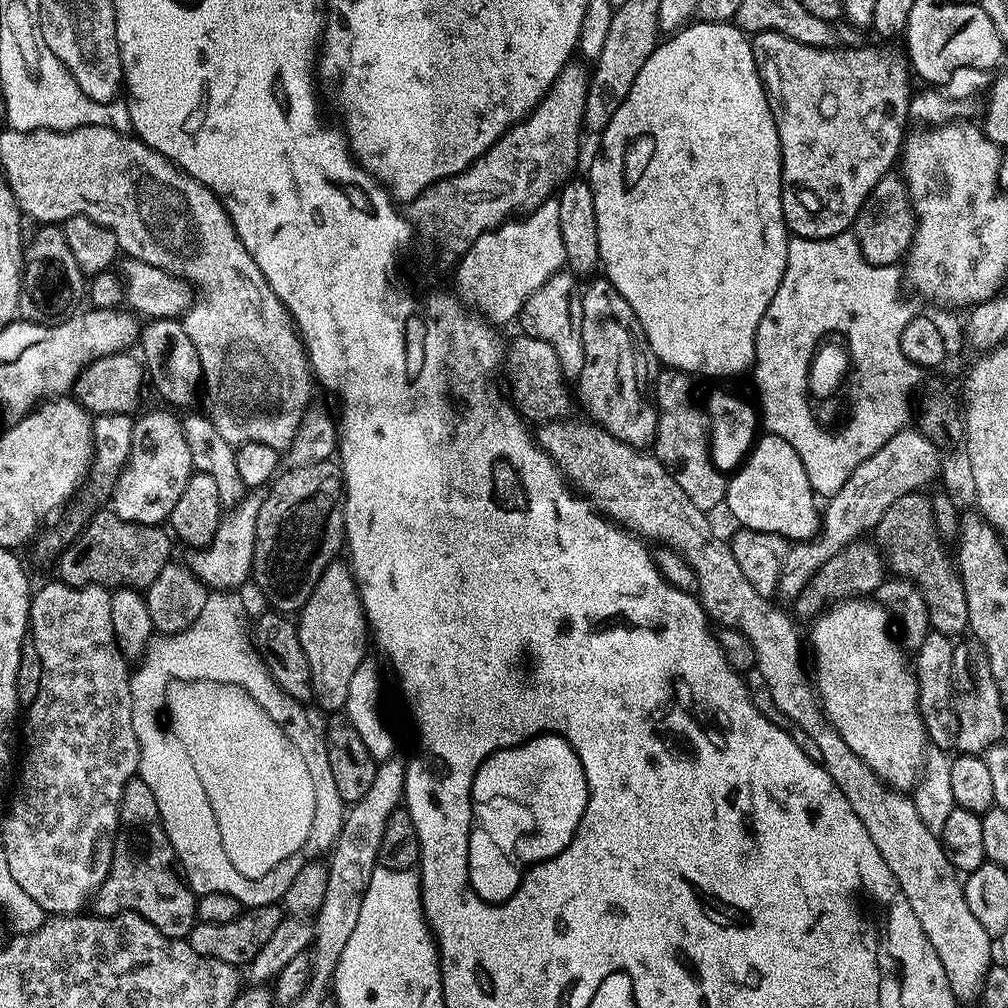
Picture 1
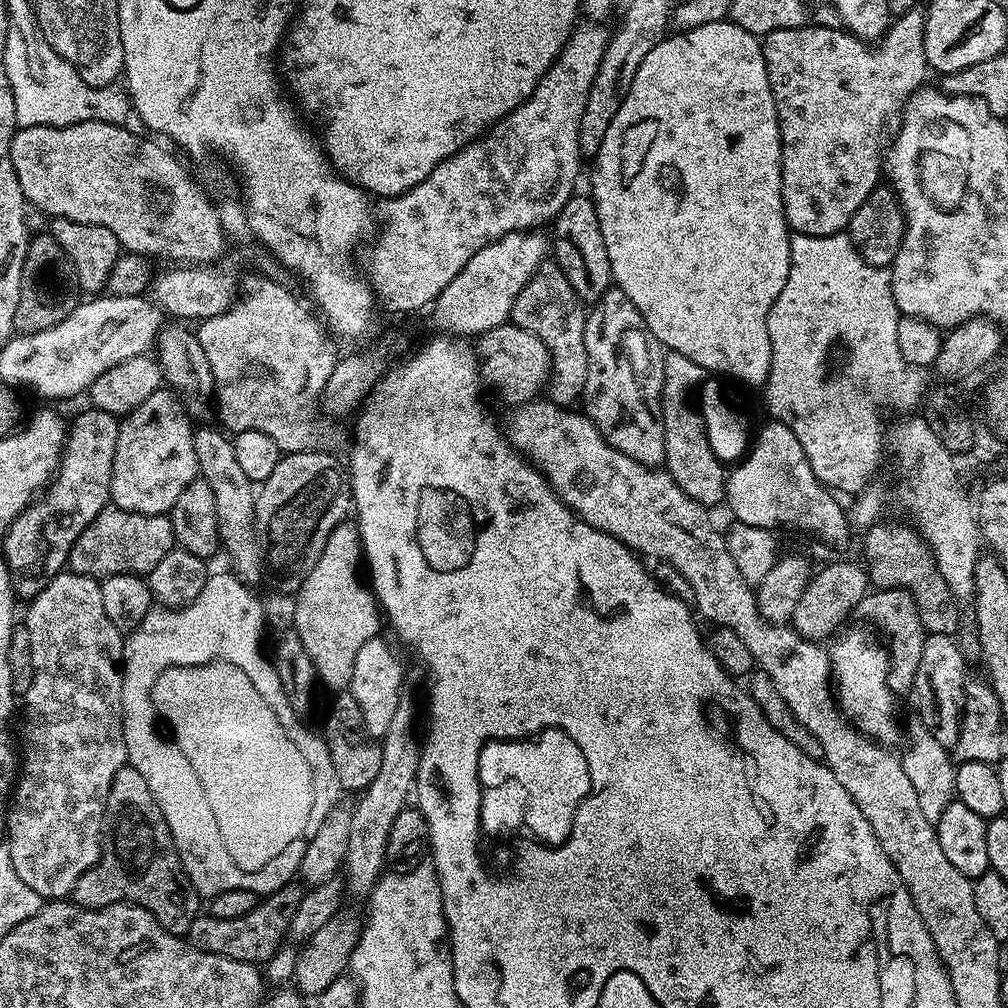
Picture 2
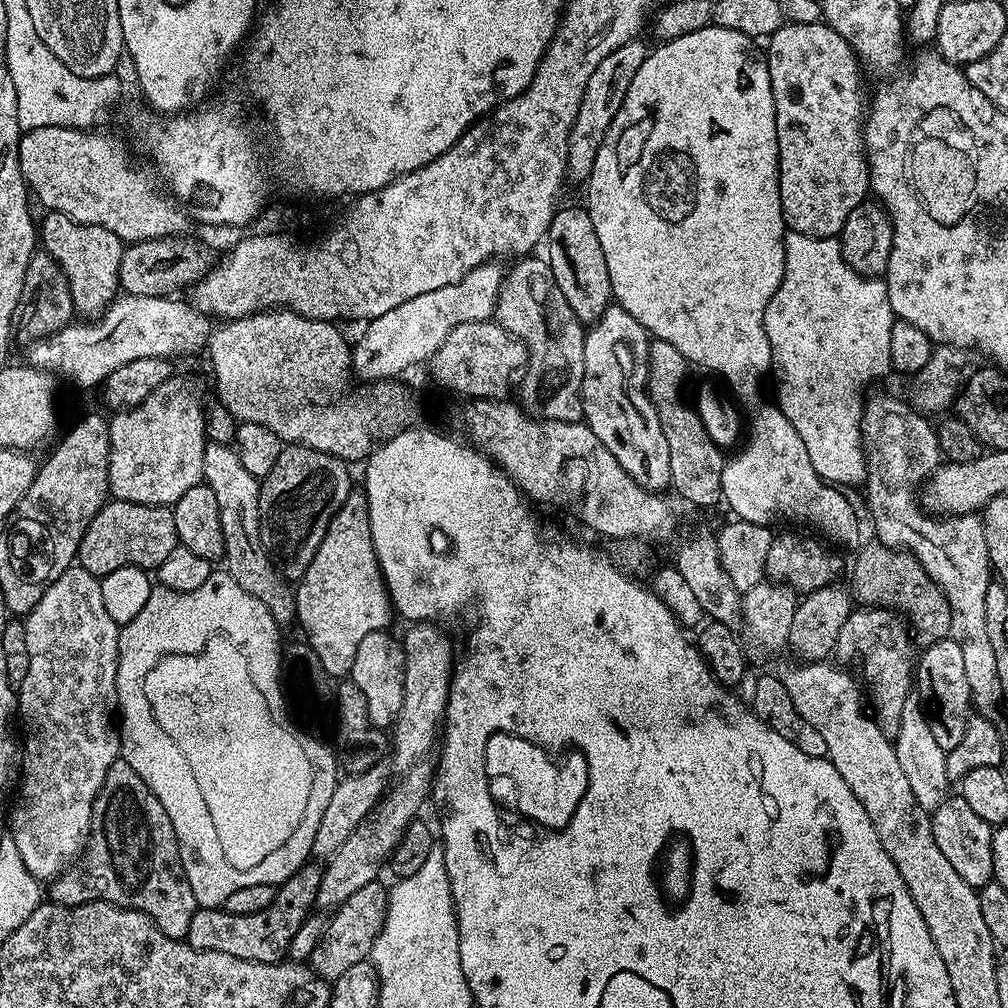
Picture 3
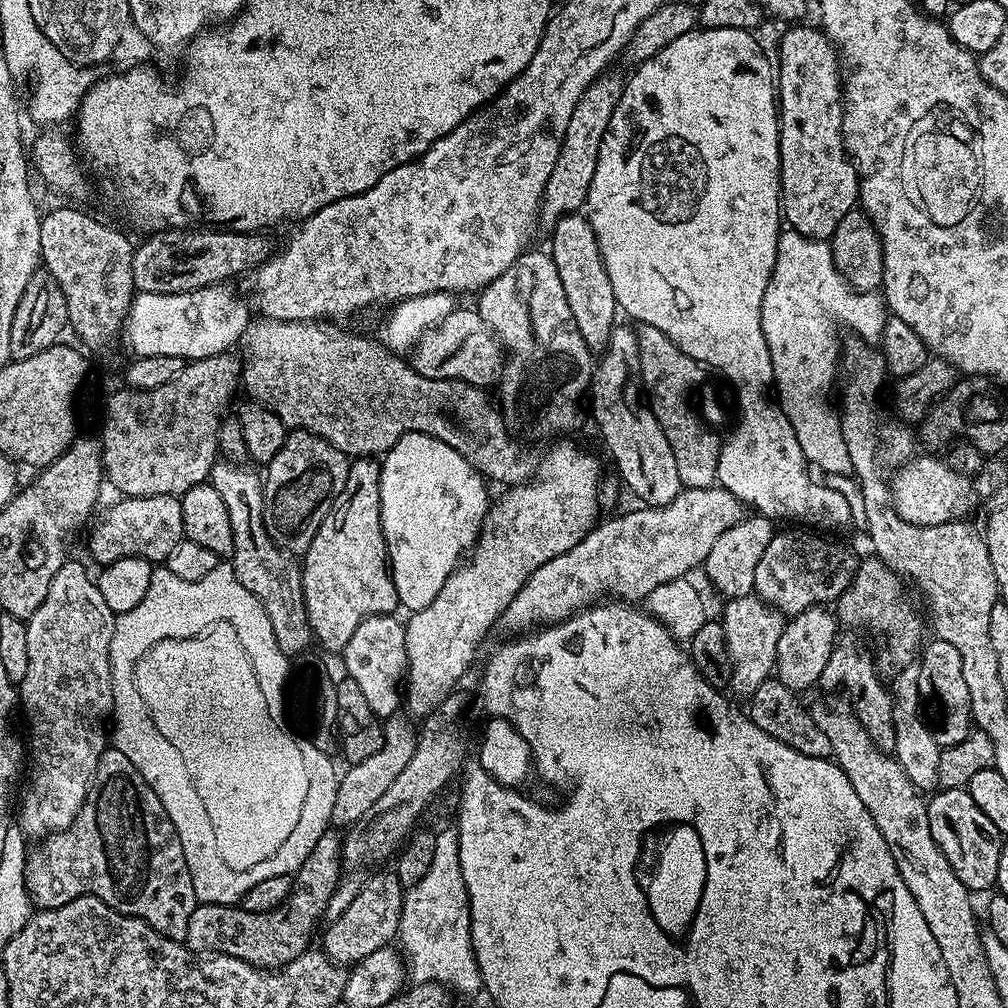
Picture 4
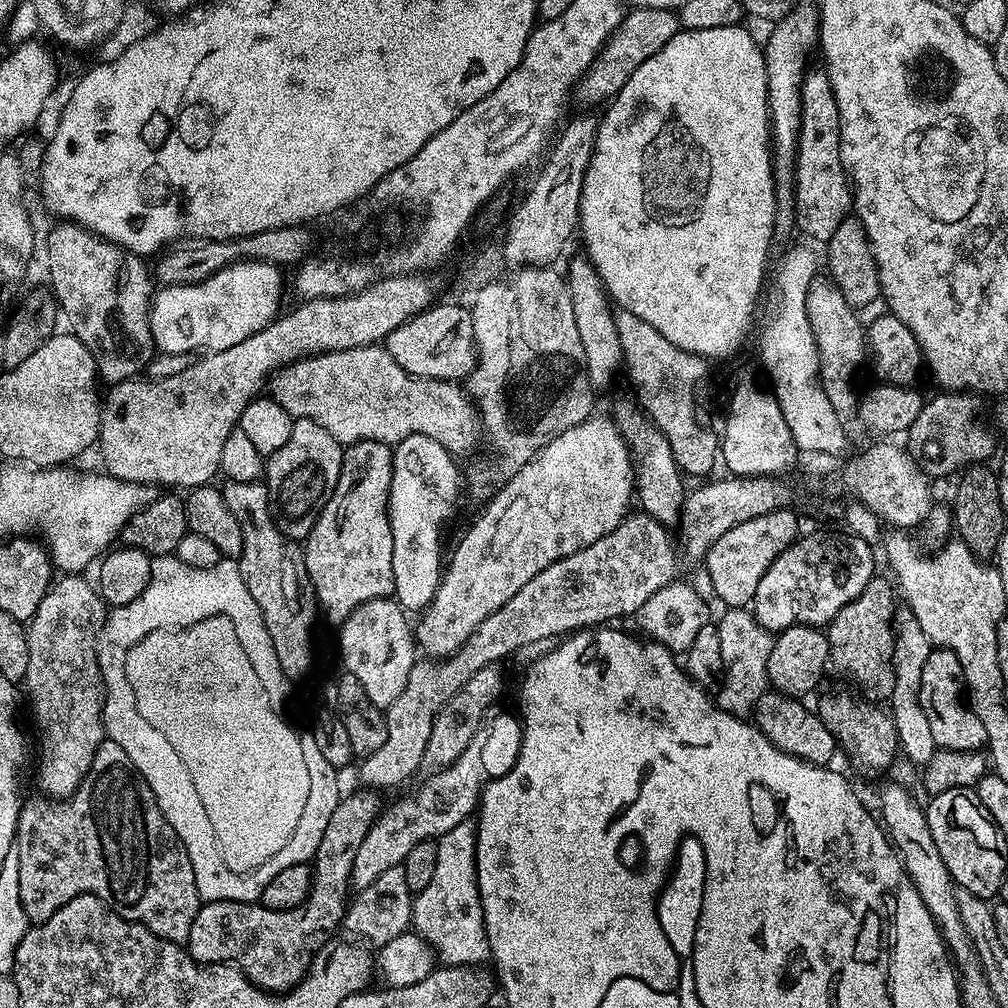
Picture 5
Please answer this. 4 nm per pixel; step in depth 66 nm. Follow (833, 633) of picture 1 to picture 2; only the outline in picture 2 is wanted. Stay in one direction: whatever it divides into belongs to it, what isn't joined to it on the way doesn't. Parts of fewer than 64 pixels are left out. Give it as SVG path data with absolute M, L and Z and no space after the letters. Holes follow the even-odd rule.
M860 632L843 636L830 648L832 680L838 707L865 736L876 738L879 732L890 731L896 720L897 701L888 686L888 654L881 645L879 648L870 637L863 636Z

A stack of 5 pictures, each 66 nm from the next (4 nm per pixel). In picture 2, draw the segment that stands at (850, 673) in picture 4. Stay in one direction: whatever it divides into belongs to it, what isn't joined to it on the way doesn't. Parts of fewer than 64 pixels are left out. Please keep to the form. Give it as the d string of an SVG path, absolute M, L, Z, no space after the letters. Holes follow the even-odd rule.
M877 588L856 603L854 616L855 619L873 624L882 635L888 636L888 686L892 689L893 697L907 697L914 686L914 674L918 670L918 661L922 658L926 635L914 598L901 588Z

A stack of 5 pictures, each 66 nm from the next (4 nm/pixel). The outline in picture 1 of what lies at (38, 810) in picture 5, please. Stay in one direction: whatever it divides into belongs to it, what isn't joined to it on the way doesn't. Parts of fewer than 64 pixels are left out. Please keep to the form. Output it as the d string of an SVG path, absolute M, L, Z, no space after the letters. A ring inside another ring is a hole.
M131 778L124 783L118 803L112 861L95 896L95 915L116 916L119 912L137 912L172 940L185 939L198 923L198 897L182 875L174 846L160 821L158 802L154 802L150 786L139 778Z

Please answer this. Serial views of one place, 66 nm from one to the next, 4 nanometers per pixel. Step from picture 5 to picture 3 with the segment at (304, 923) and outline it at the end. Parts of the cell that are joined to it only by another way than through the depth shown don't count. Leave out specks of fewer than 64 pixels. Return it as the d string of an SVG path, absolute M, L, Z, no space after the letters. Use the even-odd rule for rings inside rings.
M312 862L305 863L303 868L276 888L274 902L266 906L266 910L258 910L258 914L230 914L216 906L197 907L194 918L190 918L186 943L207 952L234 954L234 958L250 962L279 964L289 955L291 939L310 915L310 910L317 907L316 895L322 876L319 867L315 868Z

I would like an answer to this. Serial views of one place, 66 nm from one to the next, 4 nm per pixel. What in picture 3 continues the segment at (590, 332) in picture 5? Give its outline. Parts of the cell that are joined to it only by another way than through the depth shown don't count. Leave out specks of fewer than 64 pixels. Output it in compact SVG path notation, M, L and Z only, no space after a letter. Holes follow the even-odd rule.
M557 207L548 227L546 259L552 267L554 278L558 282L558 290L562 290L562 298L576 312L581 324L591 326L613 303L610 270L606 270L606 254L602 252L602 242L598 242L598 230L590 218L587 207Z

